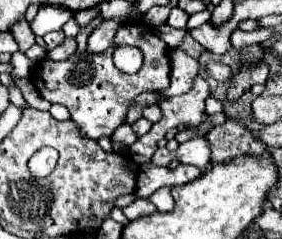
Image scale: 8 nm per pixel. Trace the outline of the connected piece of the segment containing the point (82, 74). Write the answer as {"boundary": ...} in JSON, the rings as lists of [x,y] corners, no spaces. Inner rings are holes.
{"boundary":[[[142,21],[138,23],[128,23],[124,27],[118,29],[116,37],[114,37],[114,47],[112,49],[106,49],[102,53],[88,53],[88,51],[82,51],[82,53],[74,53],[70,55],[68,59],[64,61],[52,61],[46,53],[46,57],[42,59],[42,63],[36,65],[34,69],[34,77],[32,83],[38,91],[38,95],[50,103],[60,103],[64,105],[70,115],[72,115],[72,121],[78,125],[80,133],[88,139],[100,139],[100,137],[110,137],[116,127],[120,127],[126,119],[126,111],[132,103],[132,99],[144,91],[160,91],[160,89],[166,89],[170,85],[170,57],[168,57],[168,45]],[[116,45],[136,45],[140,51],[144,51],[144,65],[138,73],[134,75],[128,75],[128,73],[122,73],[120,69],[114,67],[112,63],[112,53],[114,53],[114,47]]]}

